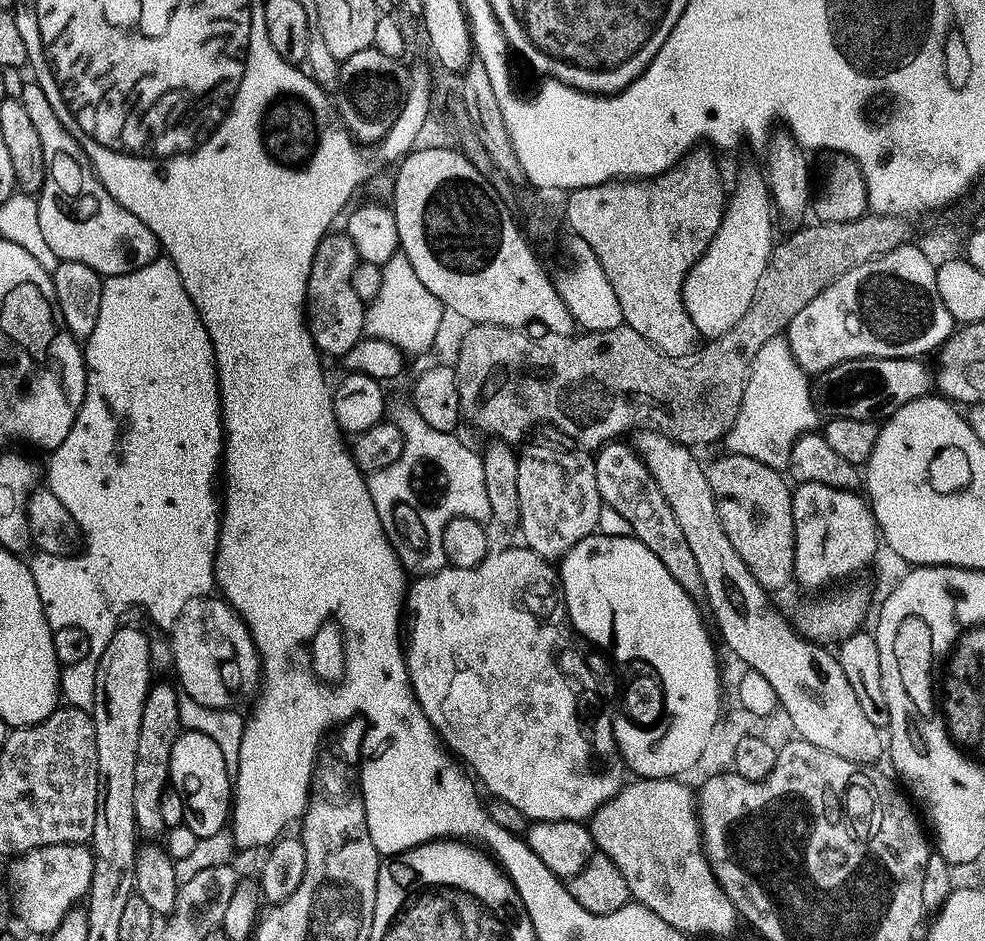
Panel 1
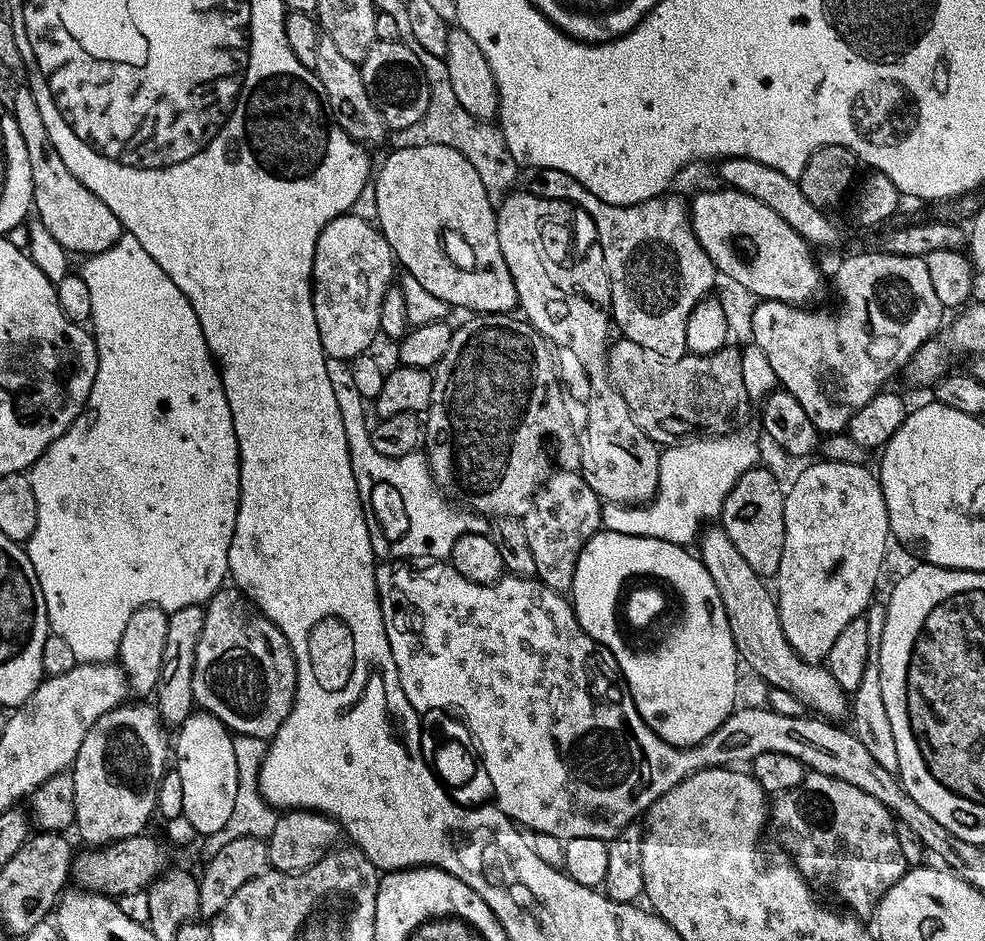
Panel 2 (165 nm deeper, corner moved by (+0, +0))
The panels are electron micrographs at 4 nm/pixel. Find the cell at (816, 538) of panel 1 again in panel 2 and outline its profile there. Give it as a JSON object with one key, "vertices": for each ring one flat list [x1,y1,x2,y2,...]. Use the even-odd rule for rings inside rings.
{"vertices":[[821,459,820,464,812,464,809,468,804,468,796,476,796,481,792,485,787,485,784,494,784,545,782,546,782,562,778,566,774,577,774,595,776,597,776,609,778,618,782,626,782,634,786,634,786,642,800,655,803,660,809,662,827,661,830,654,830,646,838,639,838,634,842,634,843,628,854,618,865,615,870,605,873,603,872,595,876,592,876,583,880,580,880,571,883,573,886,568,886,557,890,549,890,533,888,531,888,511,884,495,880,489,880,482,875,471,871,472,871,467,862,464,847,464,837,460]]}

